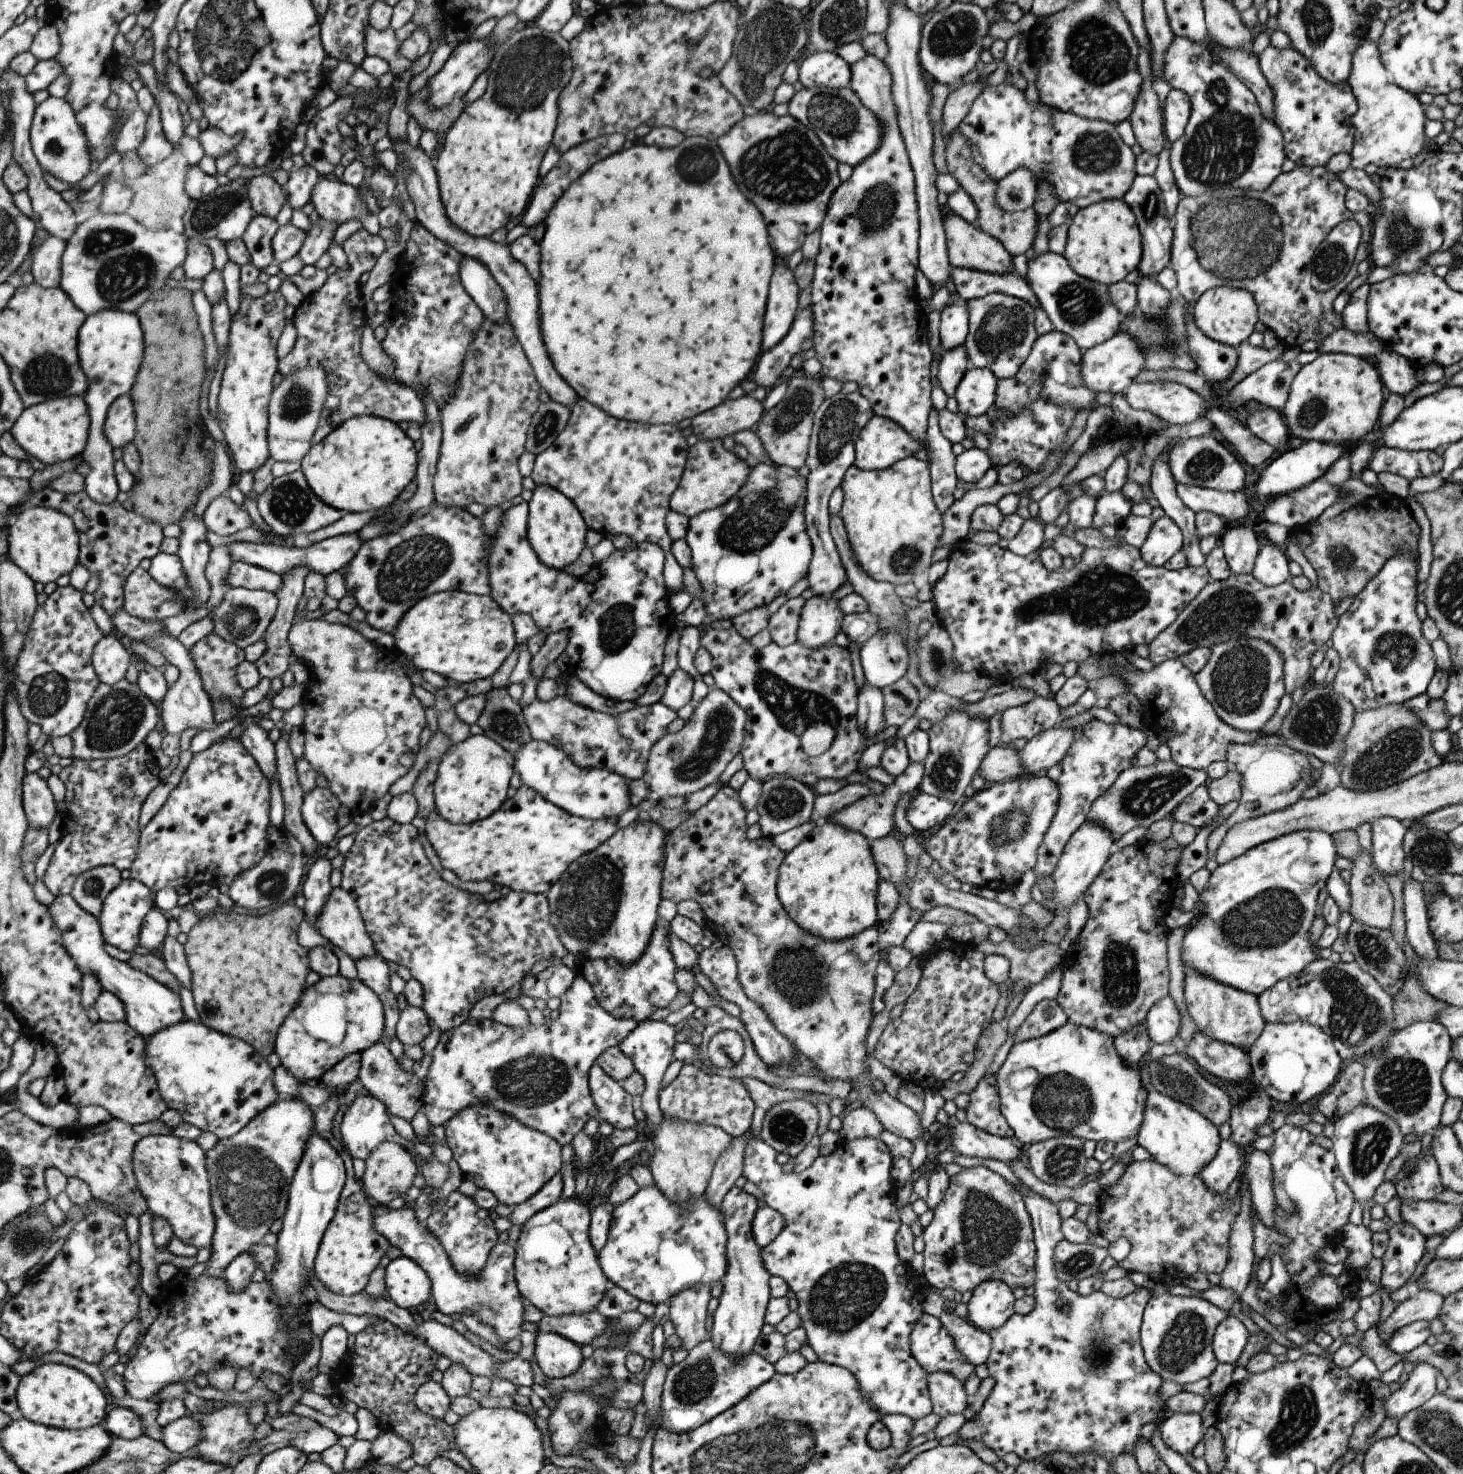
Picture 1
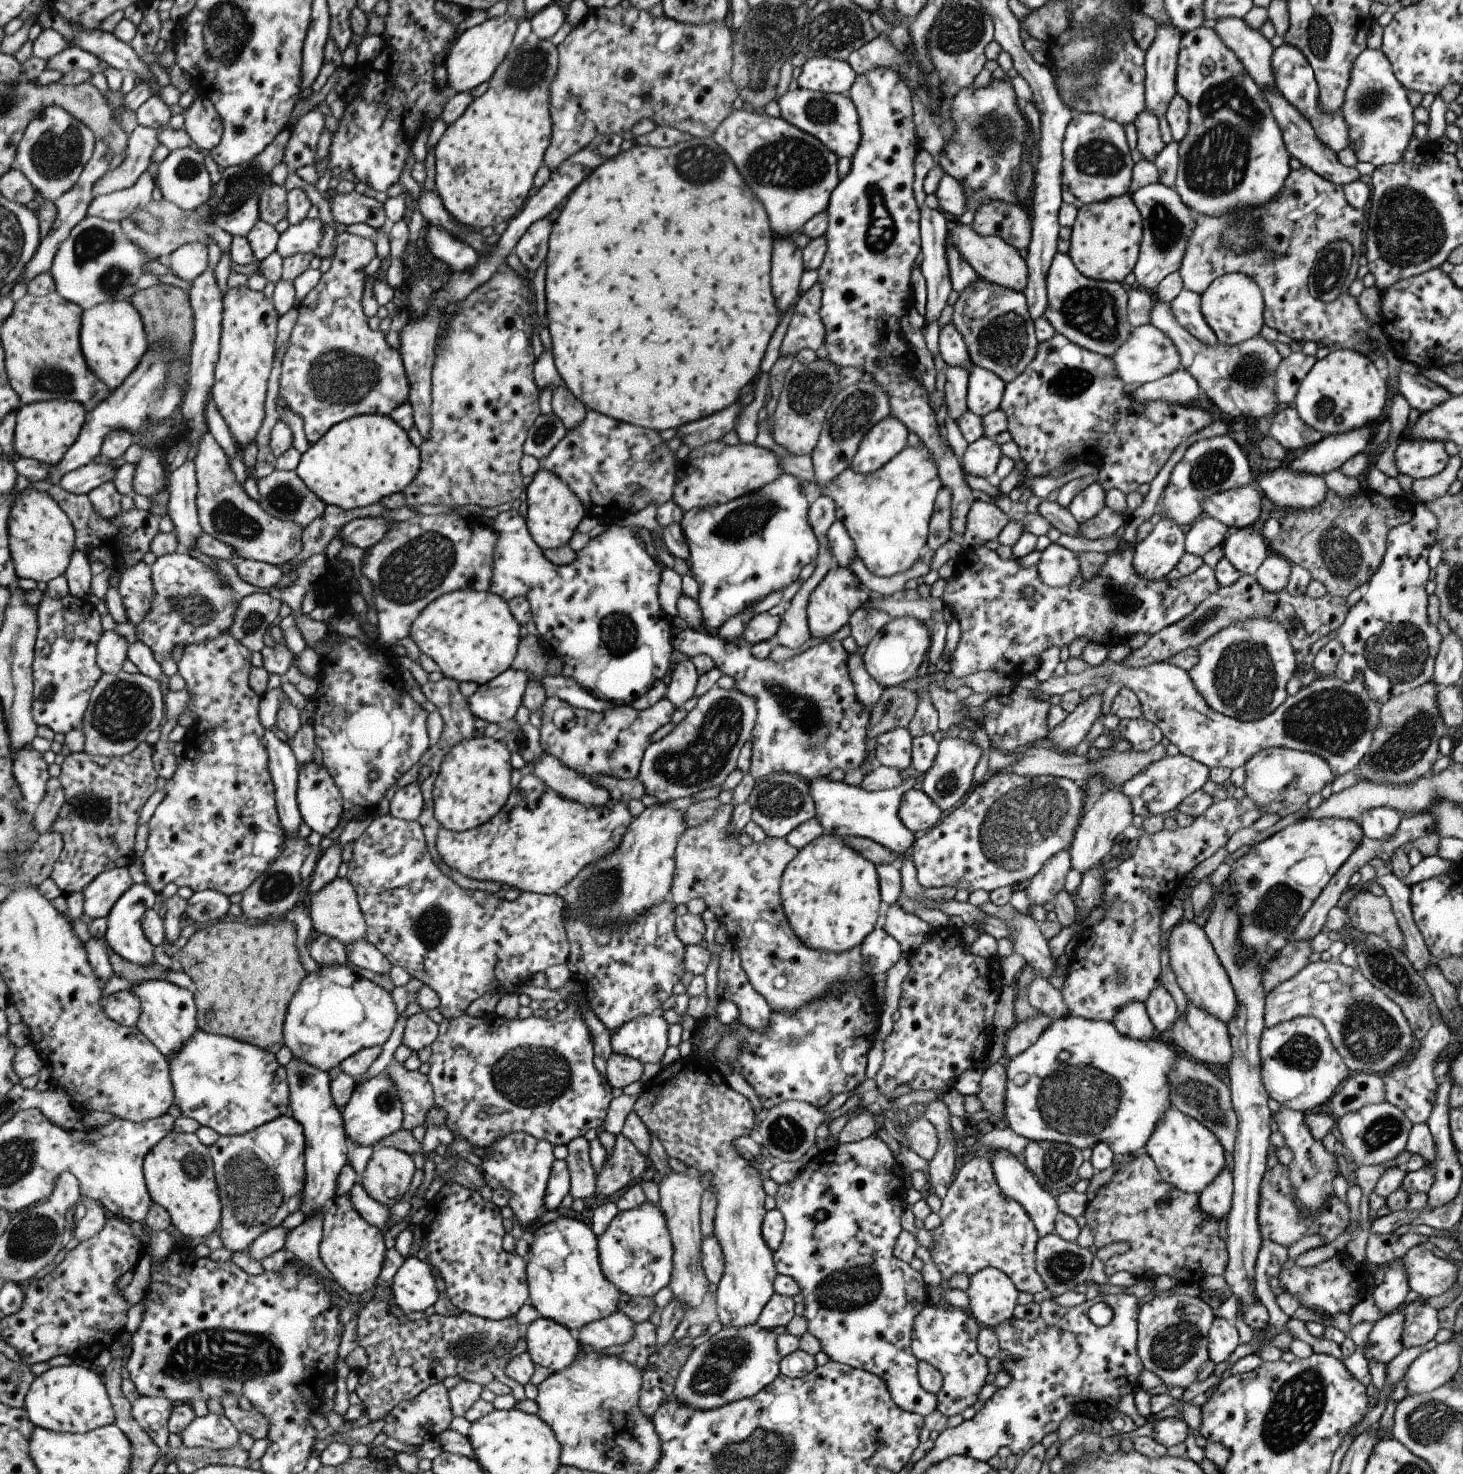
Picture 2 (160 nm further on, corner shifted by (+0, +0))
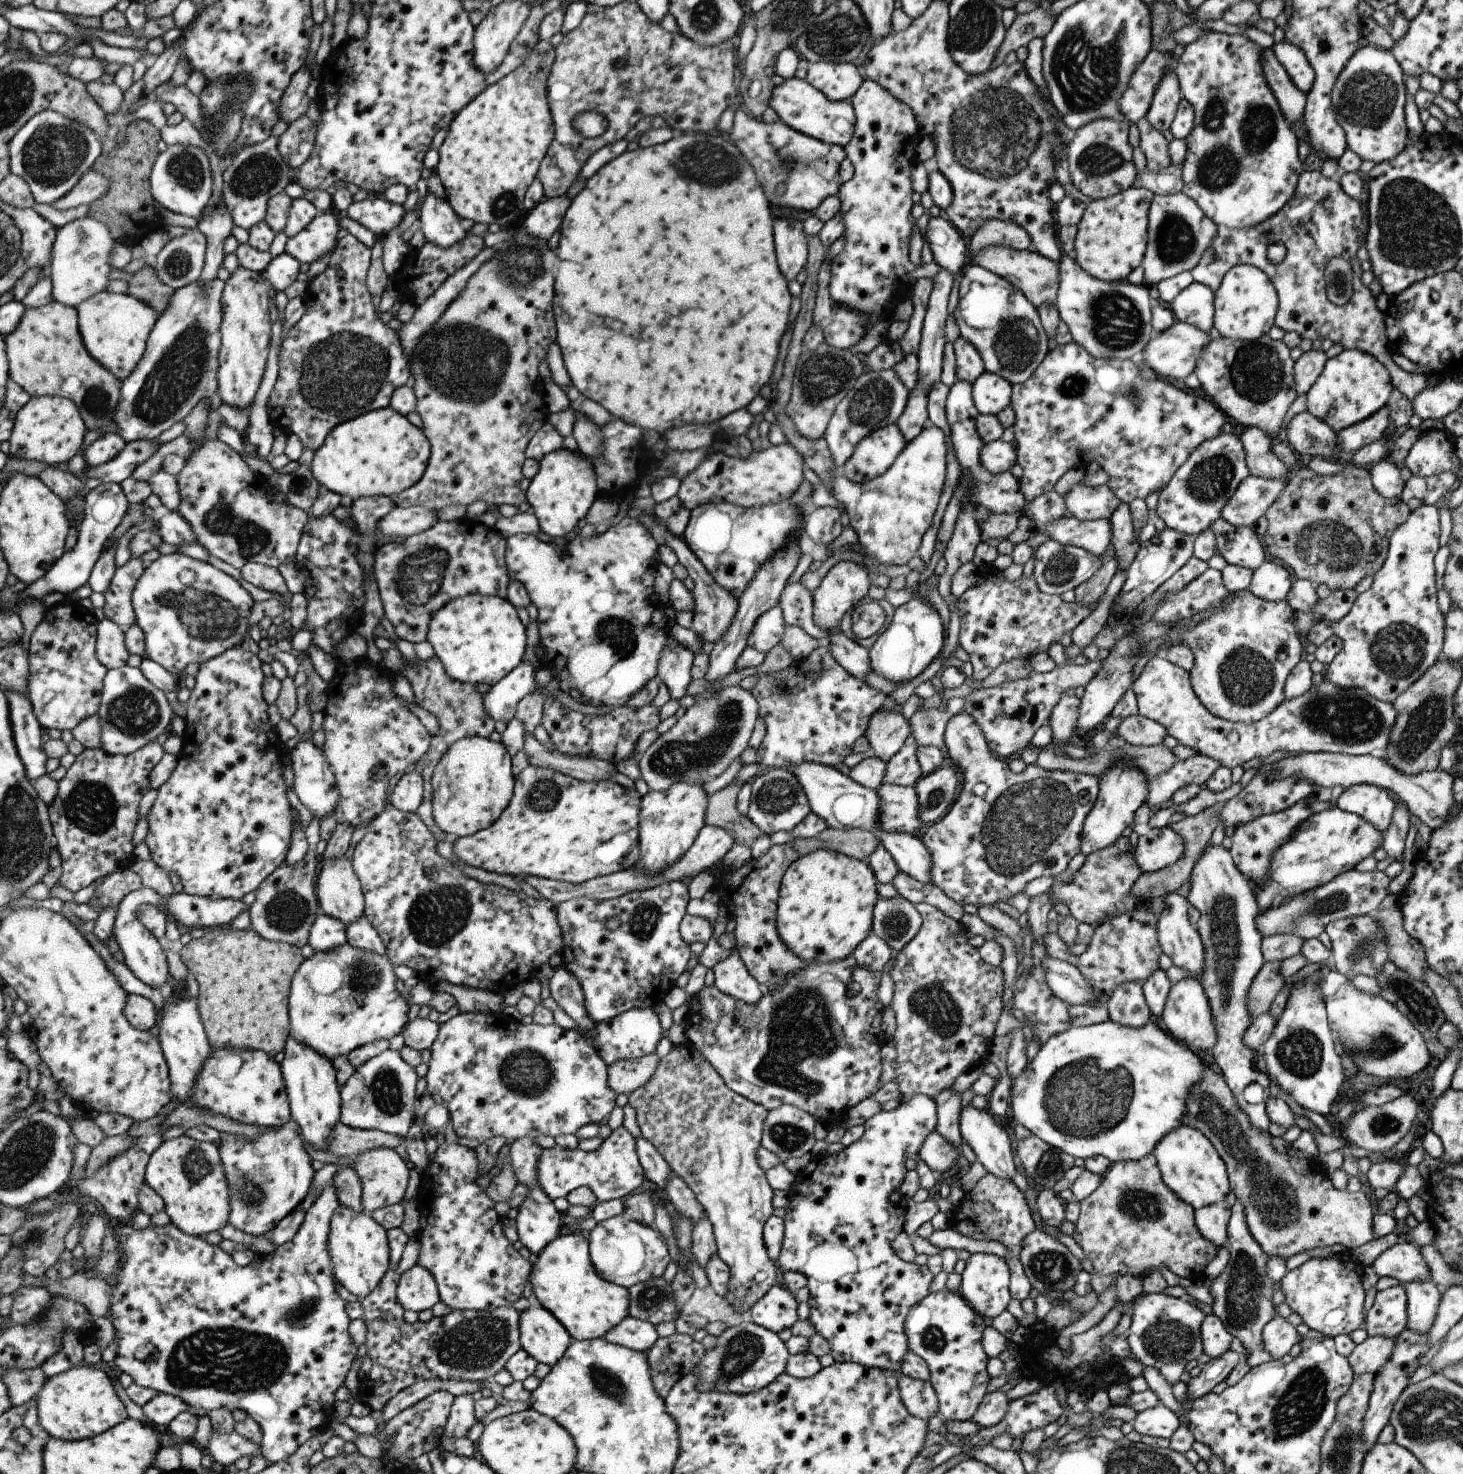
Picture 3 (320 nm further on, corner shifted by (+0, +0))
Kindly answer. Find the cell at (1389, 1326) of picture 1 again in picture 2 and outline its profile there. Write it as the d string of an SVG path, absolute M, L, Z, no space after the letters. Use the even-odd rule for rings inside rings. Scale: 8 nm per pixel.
M1401 1312L1385 1315L1376 1320L1367 1335L1364 1355L1369 1361L1386 1365L1401 1352L1400 1334L1404 1316Z

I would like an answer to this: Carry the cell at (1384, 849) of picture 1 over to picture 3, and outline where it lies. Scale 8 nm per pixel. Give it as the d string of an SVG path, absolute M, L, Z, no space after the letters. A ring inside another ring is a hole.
M1369 784L1352 785L1335 800L1336 807L1369 822L1377 832L1387 830L1395 805L1384 789Z

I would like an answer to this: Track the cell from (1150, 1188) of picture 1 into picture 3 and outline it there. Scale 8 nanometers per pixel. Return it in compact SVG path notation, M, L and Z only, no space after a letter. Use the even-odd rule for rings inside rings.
M1151 1153L1139 1161L1118 1161L1111 1163L1100 1178L1099 1186L1079 1202L1079 1216L1075 1222L1073 1240L1091 1262L1097 1275L1125 1275L1142 1279L1154 1269L1165 1267L1179 1278L1193 1282L1201 1280L1204 1269L1216 1256L1218 1249L1197 1230L1194 1209L1175 1196L1161 1181L1156 1161Z

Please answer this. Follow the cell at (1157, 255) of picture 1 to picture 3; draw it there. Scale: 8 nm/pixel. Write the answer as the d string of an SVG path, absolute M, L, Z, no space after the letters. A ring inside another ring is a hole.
M1185 194L1154 195L1147 208L1147 241L1140 263L1143 268L1142 284L1153 289L1157 282L1191 270L1209 248L1215 234L1217 225L1203 215L1197 204Z

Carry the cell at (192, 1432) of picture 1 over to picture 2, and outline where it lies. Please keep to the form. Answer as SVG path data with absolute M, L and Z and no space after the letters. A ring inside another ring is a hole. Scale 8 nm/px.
M208 1412L204 1417L197 1417L181 1434L187 1447L201 1447L220 1451L239 1444L240 1430L223 1414Z

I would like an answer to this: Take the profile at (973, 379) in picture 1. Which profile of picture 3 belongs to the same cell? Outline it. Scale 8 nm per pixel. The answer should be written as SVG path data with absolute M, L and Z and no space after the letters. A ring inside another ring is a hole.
M984 371L971 384L971 400L981 415L996 415L999 410L1009 407L1011 385L997 374Z

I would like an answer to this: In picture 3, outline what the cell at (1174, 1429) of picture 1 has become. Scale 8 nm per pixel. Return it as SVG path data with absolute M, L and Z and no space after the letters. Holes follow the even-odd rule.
M1161 1403L1137 1413L1132 1424L1135 1433L1151 1438L1163 1438L1163 1440L1170 1440L1175 1428L1179 1426L1175 1414L1162 1406Z

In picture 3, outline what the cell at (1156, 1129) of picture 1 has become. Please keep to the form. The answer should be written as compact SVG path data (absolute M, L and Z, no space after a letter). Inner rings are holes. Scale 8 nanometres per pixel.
M1186 1125L1177 1127L1154 1147L1151 1154L1156 1161L1161 1181L1167 1189L1194 1210L1202 1208L1205 1204L1221 1202L1230 1191L1224 1163L1214 1152L1209 1140L1197 1130Z

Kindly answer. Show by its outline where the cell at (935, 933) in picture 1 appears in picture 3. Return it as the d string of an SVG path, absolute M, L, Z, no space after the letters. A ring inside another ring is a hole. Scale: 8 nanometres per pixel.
M898 895L893 896L893 898L879 897L875 902L872 916L871 933L882 939L890 950L896 951L901 950L905 944L909 943L909 940L915 936L922 924L919 912L907 900Z

